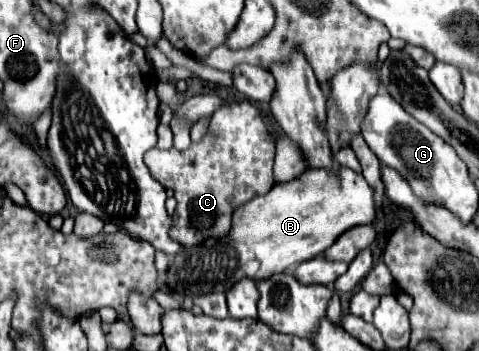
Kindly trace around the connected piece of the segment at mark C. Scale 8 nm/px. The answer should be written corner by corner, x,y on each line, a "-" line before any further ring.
234,101
234,103
222,105
214,113
206,135
184,151
178,151
176,147
166,149
166,151
156,149
156,147
150,149
144,155
144,163
148,165
148,169
152,171
152,177
158,183
162,183
164,187
174,191
174,197
178,201
176,213
172,215
174,227
172,227
170,235
186,247
200,245
208,237
222,239
224,235
228,235
228,229
232,227
232,211
236,207
248,203
252,197
264,195
264,193
268,193
268,189
272,189
272,185
274,185
274,149
276,149
276,139
266,129
266,123
264,123
258,107
254,107
250,101

